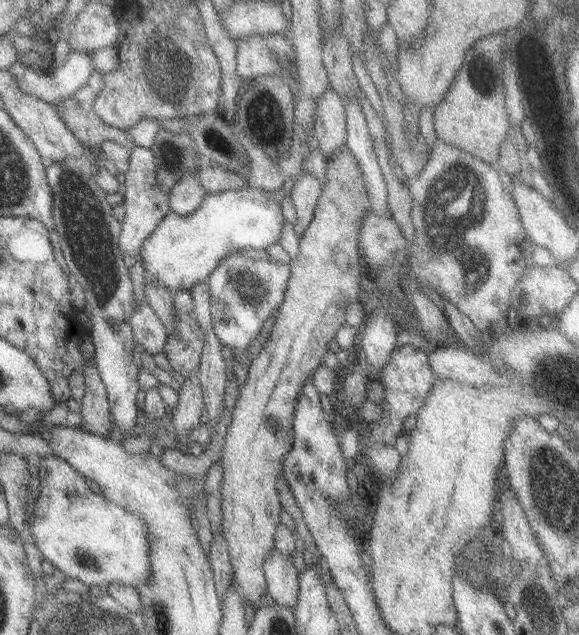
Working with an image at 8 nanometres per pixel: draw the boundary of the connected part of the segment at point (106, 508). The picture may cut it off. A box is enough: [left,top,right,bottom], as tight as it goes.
[22,459,153,591]

